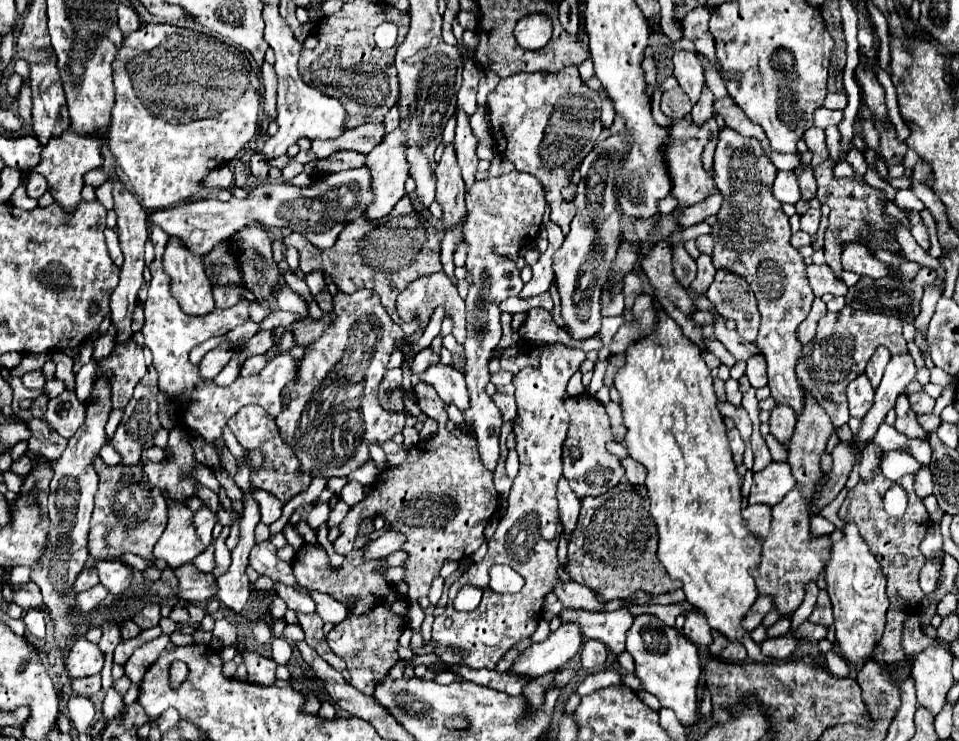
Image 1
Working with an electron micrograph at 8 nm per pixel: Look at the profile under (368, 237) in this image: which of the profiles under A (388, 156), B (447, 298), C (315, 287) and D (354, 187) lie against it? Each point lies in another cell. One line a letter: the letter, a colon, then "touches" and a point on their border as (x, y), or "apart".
A: touches (384, 215)
B: touches (410, 283)
C: touches (316, 271)
D: touches (335, 240)

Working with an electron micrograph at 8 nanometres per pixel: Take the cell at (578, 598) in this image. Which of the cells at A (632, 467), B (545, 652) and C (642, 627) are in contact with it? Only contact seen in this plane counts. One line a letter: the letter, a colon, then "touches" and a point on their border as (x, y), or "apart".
A: apart
B: apart
C: apart

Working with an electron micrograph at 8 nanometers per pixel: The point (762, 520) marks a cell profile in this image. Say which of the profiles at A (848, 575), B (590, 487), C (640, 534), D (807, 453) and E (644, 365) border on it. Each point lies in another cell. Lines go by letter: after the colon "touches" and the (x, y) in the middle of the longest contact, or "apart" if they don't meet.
A: apart
B: apart
C: apart
D: apart
E: touches (748, 526)

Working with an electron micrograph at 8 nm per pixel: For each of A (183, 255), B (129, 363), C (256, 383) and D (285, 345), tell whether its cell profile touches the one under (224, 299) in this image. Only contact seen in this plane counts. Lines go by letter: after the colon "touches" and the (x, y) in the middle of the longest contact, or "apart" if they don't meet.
A: touches (212, 295)
B: apart
C: touches (227, 307)
D: apart

